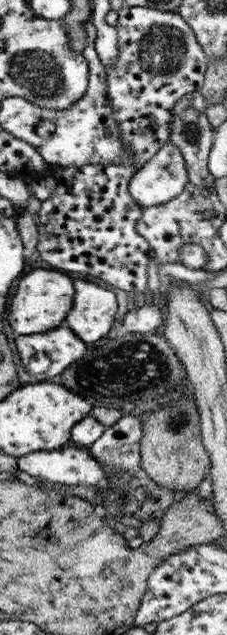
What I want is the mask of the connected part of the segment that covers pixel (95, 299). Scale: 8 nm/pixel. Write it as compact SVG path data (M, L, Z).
M76 279L75 306L72 316L68 316L68 326L76 328L84 342L98 342L114 326L114 316L118 312L116 294L95 283Z

